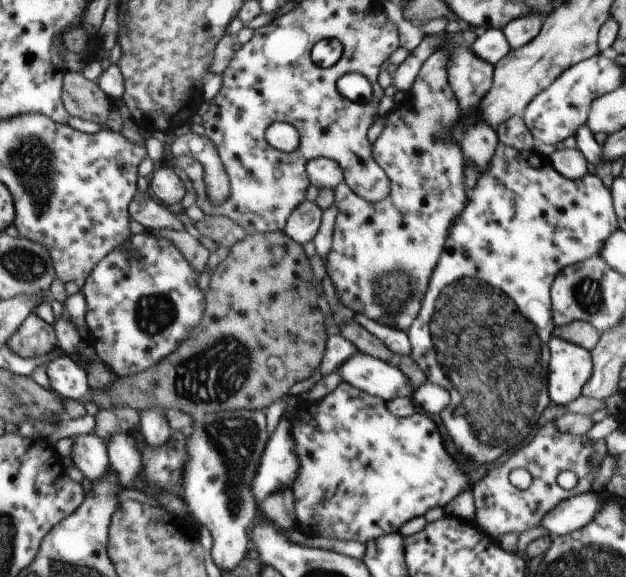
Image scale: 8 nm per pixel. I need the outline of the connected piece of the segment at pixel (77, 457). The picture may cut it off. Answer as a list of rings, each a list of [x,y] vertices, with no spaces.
[[[94,433],[79,434],[73,438],[71,456],[80,472],[90,480],[100,480],[110,471],[105,442]]]

